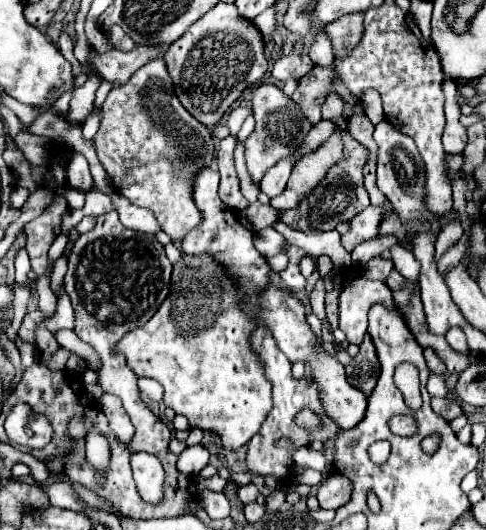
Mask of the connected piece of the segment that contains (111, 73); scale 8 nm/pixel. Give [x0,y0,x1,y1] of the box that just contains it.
[89,46,167,86]

